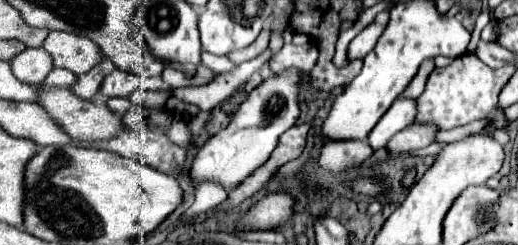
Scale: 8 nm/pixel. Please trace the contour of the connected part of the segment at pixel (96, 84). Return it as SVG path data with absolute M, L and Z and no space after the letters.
M111 59L101 61L99 65L95 65L95 69L91 69L91 71L87 71L87 73L77 77L77 81L69 87L71 93L75 93L81 99L93 99L99 93L105 75L111 73L113 69L115 69L115 65L113 65Z

